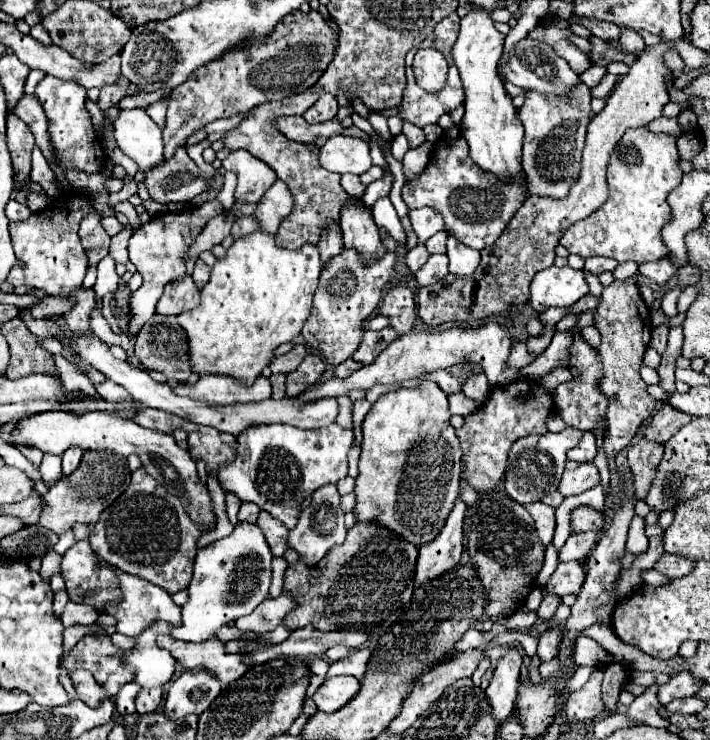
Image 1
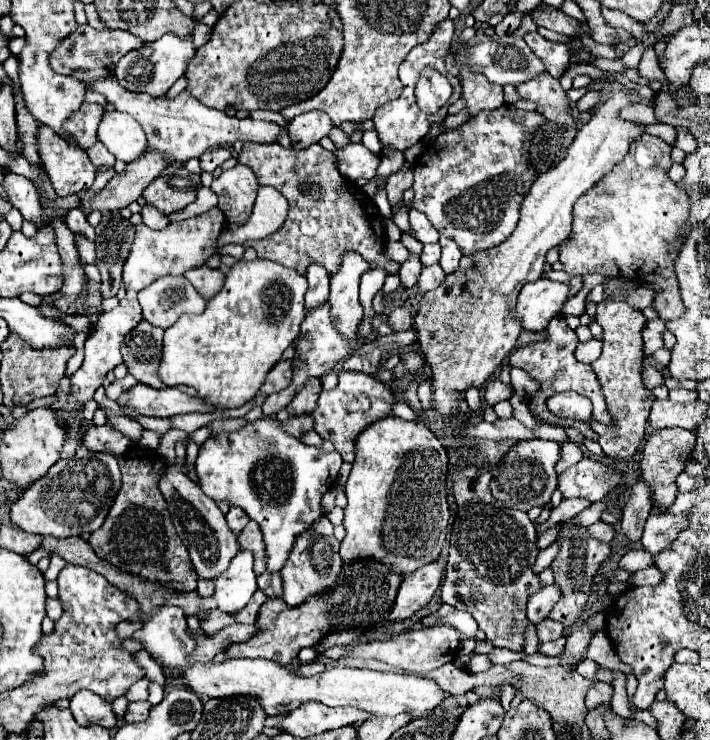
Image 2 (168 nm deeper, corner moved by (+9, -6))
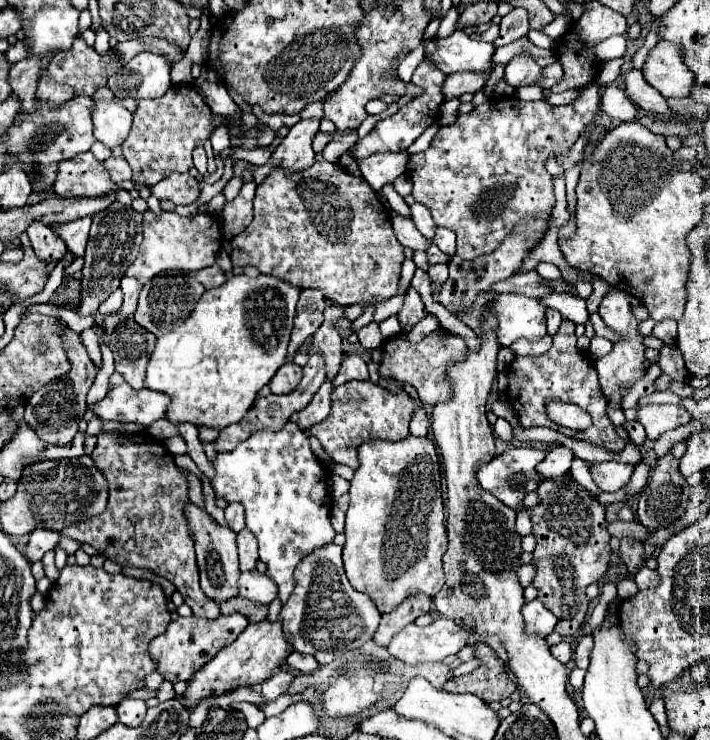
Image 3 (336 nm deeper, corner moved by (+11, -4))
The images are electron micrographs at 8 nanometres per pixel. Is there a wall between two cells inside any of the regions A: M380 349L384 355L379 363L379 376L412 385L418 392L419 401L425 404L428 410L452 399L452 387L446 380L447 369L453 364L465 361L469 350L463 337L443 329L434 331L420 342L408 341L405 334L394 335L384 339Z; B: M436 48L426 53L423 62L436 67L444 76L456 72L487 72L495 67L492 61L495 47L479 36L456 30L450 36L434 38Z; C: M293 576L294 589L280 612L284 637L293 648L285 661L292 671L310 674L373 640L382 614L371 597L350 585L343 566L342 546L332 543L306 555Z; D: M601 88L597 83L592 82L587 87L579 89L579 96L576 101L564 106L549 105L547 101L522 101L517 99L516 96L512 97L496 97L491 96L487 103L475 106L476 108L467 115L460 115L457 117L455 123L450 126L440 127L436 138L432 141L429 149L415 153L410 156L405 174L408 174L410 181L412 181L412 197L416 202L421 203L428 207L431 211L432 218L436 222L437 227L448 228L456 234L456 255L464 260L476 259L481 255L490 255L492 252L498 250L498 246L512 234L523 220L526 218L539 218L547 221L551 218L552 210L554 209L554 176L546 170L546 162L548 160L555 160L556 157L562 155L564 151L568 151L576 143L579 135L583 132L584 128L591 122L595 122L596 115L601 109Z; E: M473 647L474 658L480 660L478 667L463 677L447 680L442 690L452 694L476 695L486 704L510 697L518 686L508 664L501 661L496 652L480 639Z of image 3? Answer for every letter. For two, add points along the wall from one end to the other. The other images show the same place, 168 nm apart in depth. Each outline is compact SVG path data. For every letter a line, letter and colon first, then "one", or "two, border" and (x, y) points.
A: one
B: one
C: two, border (293, 650), (309, 654), (319, 665)
D: one
E: one

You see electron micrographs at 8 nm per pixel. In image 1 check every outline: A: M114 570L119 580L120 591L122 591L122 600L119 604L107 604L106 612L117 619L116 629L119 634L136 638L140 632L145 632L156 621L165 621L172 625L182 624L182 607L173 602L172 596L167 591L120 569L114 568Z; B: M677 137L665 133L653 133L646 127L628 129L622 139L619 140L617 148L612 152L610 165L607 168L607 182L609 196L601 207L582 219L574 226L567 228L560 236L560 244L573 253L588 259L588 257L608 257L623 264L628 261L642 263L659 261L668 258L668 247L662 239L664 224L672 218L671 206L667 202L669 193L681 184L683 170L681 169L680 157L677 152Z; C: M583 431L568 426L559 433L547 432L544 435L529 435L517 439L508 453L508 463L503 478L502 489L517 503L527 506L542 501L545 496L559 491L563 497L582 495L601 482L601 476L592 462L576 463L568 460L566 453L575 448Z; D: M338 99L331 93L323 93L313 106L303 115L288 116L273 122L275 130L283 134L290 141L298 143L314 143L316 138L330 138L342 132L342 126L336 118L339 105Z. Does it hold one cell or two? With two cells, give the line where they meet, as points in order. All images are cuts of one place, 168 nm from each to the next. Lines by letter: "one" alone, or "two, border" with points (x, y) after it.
A: one
B: one
C: two, border (568, 460), (559, 479), (558, 489)
D: two, border (301, 116), (309, 123), (320, 123), (335, 118)

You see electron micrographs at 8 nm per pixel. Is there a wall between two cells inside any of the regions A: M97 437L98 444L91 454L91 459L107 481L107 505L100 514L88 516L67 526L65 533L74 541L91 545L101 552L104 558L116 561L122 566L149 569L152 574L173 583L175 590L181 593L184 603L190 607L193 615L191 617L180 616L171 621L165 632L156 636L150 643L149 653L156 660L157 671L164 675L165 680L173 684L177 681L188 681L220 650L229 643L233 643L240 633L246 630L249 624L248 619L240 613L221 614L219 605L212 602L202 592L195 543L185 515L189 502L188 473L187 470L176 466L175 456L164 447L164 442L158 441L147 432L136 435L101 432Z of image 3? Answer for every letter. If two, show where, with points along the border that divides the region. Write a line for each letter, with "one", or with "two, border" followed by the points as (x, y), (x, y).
A: two, border (221, 614), (214, 618), (193, 615)

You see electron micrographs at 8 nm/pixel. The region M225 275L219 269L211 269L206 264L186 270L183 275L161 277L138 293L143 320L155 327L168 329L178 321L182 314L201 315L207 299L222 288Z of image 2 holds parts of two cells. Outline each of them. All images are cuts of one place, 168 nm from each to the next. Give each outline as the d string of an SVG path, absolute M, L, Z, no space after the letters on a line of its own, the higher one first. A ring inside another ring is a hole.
M206 264L188 269L183 276L194 286L204 300L210 299L222 288L225 275L219 269L211 269Z
M183 275L154 281L138 293L138 301L143 320L165 330L182 314L201 315L207 303Z

